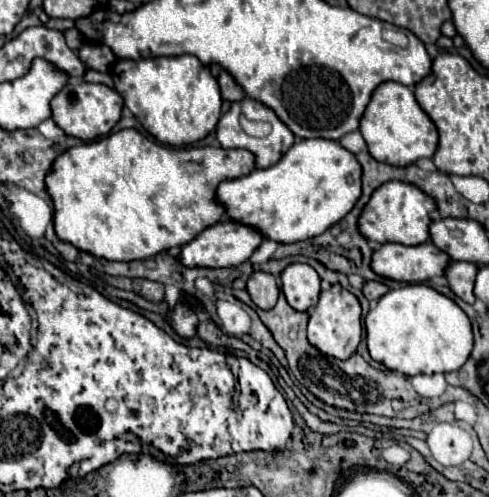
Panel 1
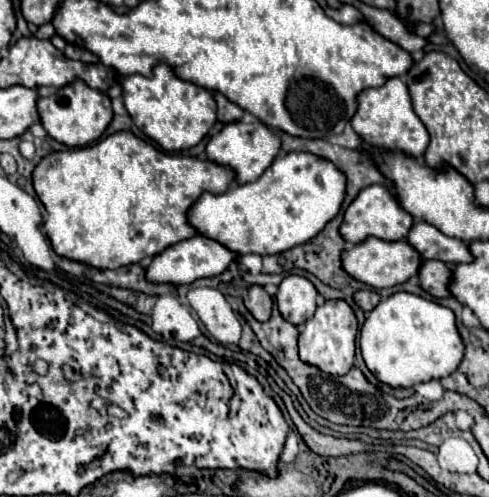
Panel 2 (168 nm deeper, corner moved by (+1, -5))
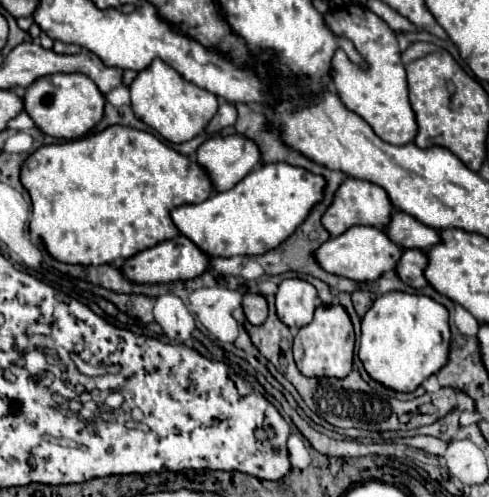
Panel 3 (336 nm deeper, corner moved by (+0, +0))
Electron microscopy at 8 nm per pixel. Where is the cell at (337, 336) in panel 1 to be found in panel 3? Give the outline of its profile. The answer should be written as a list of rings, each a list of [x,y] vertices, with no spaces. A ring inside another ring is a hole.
[[[320,305],[312,323],[302,327],[294,337],[294,359],[306,377],[346,377],[352,371],[354,327],[342,305]]]

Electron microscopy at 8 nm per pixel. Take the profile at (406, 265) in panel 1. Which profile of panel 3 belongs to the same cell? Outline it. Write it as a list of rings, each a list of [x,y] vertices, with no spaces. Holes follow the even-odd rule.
[[[364,225],[350,227],[346,233],[326,241],[316,251],[318,263],[328,273],[348,277],[348,279],[354,279],[354,281],[376,281],[388,269],[388,261],[396,261],[394,263],[394,269],[396,269],[400,257],[402,257],[402,249],[384,233],[384,229],[364,227]]]

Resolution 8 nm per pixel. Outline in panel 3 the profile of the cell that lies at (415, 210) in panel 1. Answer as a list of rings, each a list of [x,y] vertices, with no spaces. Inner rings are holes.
[[[348,177],[336,197],[334,203],[328,207],[328,211],[322,217],[322,225],[328,229],[330,235],[338,237],[344,231],[348,231],[354,225],[370,225],[370,227],[386,227],[390,223],[390,215],[394,211],[394,205],[390,203],[390,197],[386,195],[386,191],[382,191],[382,187],[370,183],[370,181],[362,181],[362,179],[354,179]]]

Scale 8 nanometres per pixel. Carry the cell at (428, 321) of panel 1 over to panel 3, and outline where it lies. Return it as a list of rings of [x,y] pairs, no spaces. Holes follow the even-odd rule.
[[[392,291],[380,295],[362,317],[360,361],[368,375],[394,389],[414,391],[424,379],[438,373],[450,355],[448,309],[426,295]]]

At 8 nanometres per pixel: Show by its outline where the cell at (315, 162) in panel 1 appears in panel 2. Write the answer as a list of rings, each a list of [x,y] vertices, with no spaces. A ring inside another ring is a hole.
[[[289,152],[281,154],[273,160],[273,164],[249,184],[235,184],[223,194],[203,194],[187,212],[189,224],[197,230],[197,234],[211,238],[231,252],[243,254],[281,254],[305,240],[311,240],[321,232],[321,228],[337,216],[341,210],[341,202],[345,196],[345,176],[333,168],[329,160],[309,156],[309,152]]]

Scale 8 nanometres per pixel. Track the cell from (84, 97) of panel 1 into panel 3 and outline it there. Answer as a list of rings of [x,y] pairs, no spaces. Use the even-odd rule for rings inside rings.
[[[48,75],[46,79],[34,81],[24,95],[24,109],[34,123],[50,137],[56,139],[80,139],[90,133],[104,117],[106,99],[94,87],[94,81],[86,75]]]

